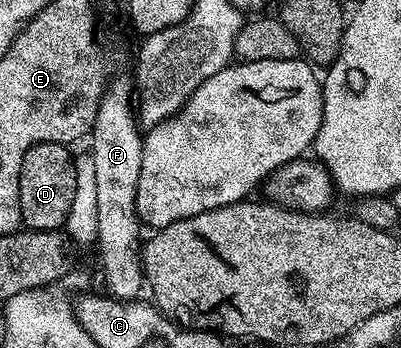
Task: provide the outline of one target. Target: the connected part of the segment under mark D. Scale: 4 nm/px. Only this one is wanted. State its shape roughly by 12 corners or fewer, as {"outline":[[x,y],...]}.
{"outline":[[37,143],[19,169],[28,230],[66,226],[77,188],[72,150]]}

